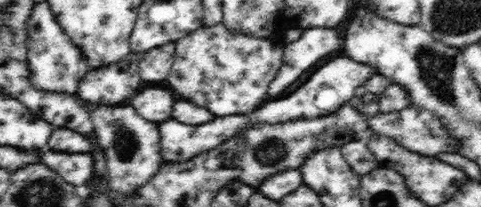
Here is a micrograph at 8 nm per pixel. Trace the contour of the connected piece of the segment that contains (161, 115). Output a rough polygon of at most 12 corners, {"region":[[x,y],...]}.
{"region":[[147,87],[128,104],[147,121],[172,117],[172,90]]}

